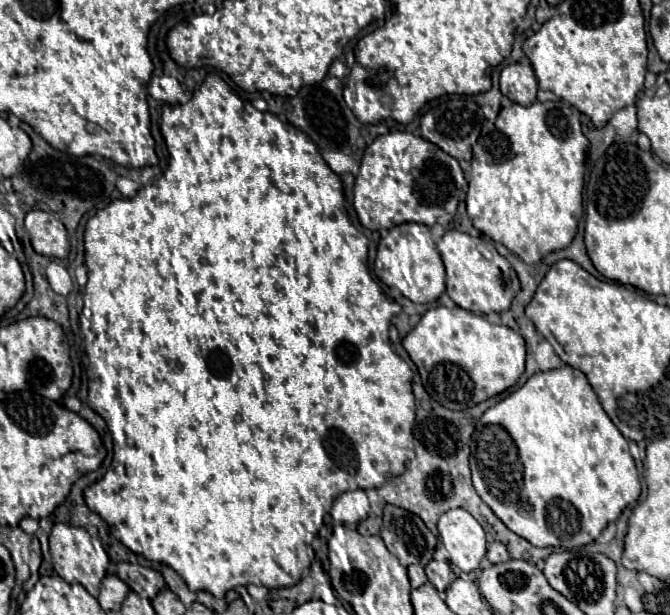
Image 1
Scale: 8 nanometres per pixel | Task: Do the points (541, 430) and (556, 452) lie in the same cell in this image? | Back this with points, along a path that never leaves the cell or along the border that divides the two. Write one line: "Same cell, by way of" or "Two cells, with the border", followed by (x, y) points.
Same cell, by way of (549, 442)

